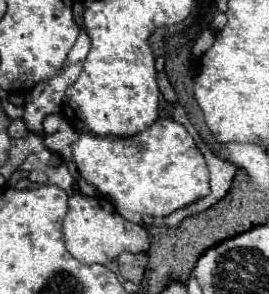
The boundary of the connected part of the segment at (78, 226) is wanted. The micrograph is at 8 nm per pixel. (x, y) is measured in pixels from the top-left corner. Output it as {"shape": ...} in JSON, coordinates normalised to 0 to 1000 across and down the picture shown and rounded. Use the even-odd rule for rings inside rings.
{"shape":[[[268,660],[253,673],[253,728],[238,741],[238,816],[245,850],[305,898],[394,898],[431,884],[454,857],[520,864],[550,850],[543,823],[543,782],[513,762],[491,762],[461,748],[409,680],[379,667],[312,667],[312,660]]]}

